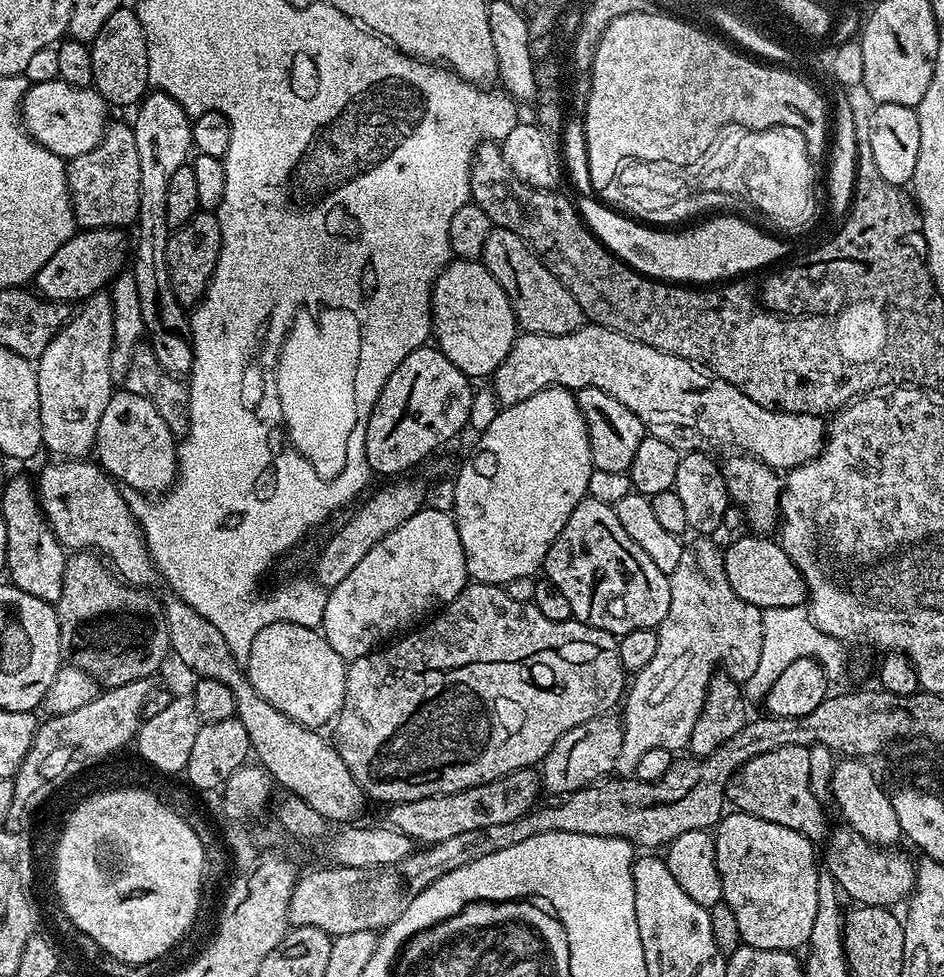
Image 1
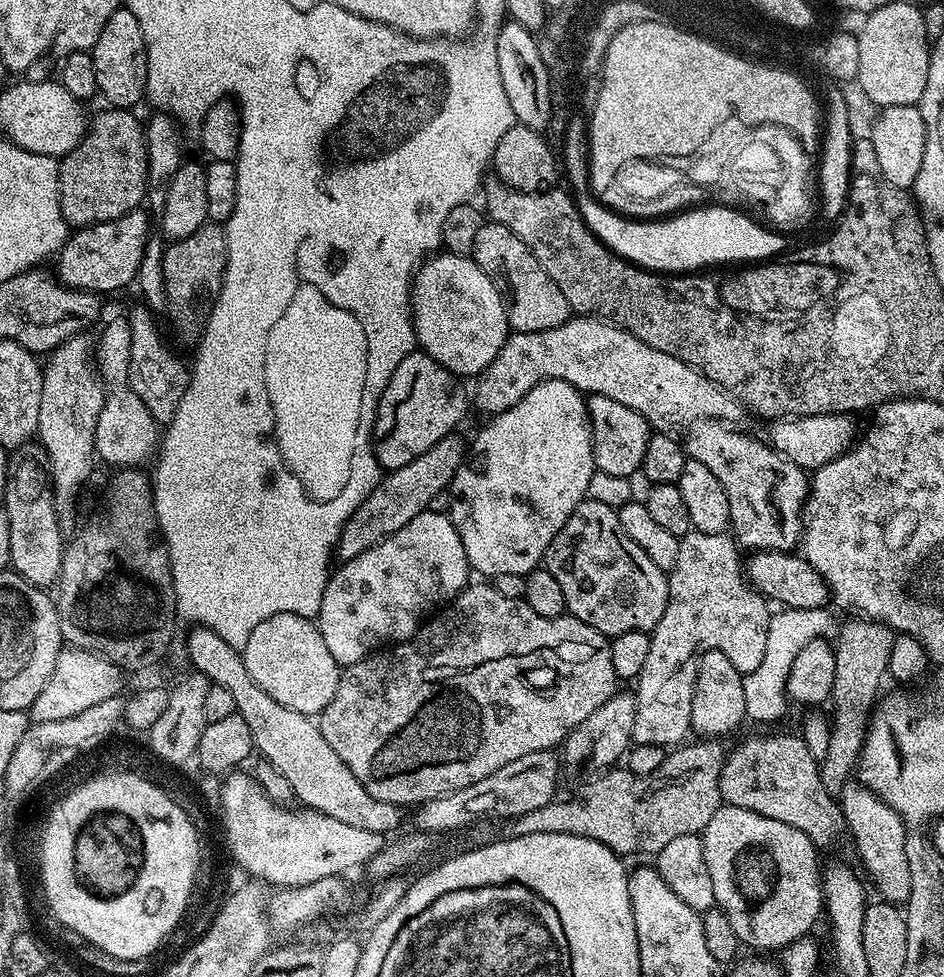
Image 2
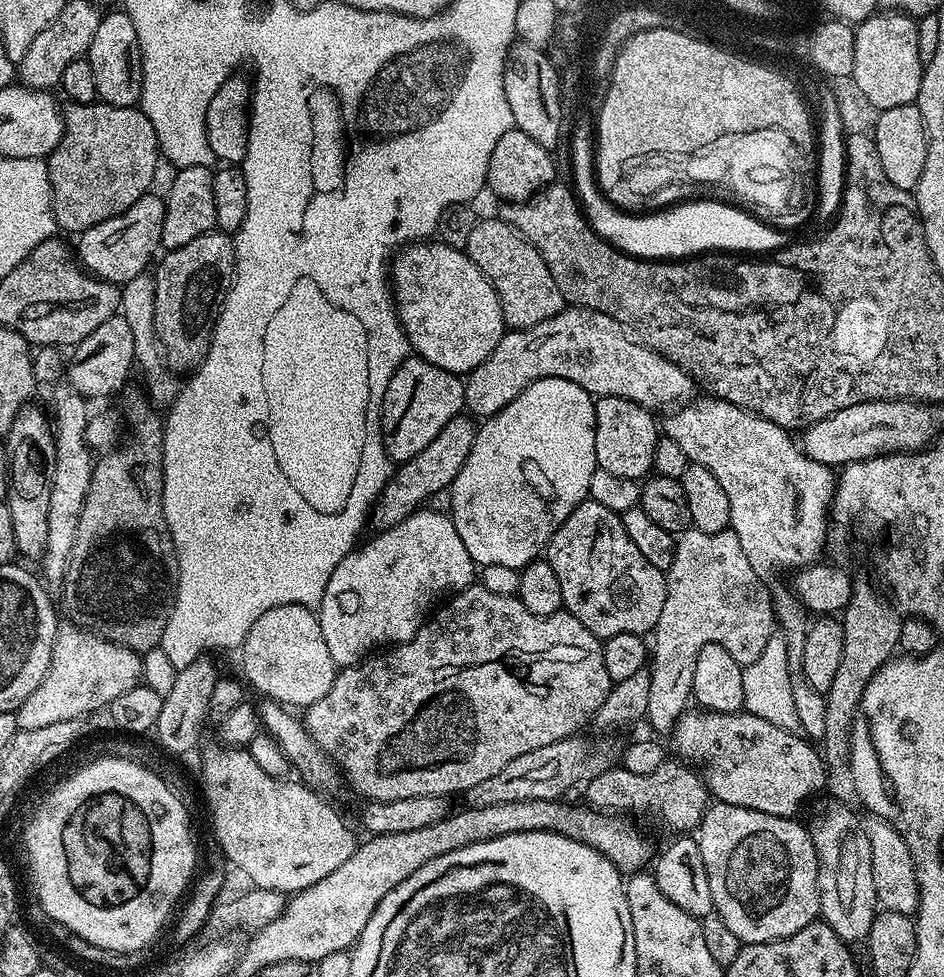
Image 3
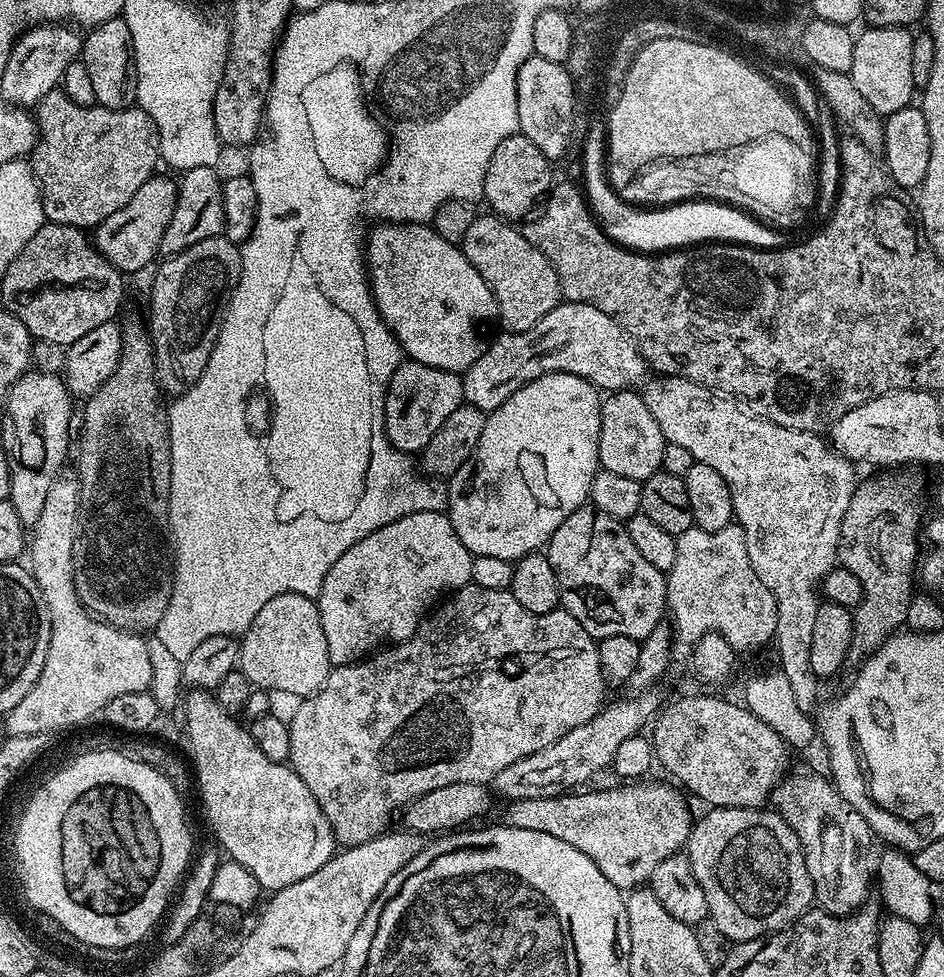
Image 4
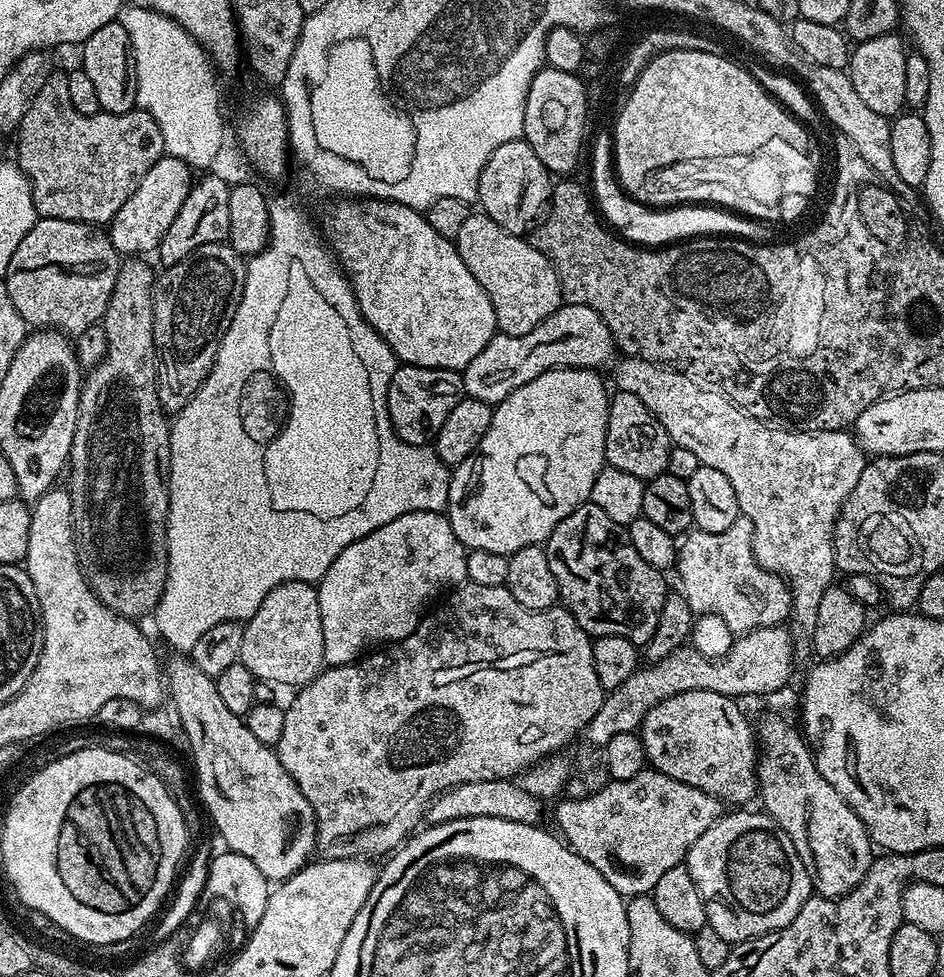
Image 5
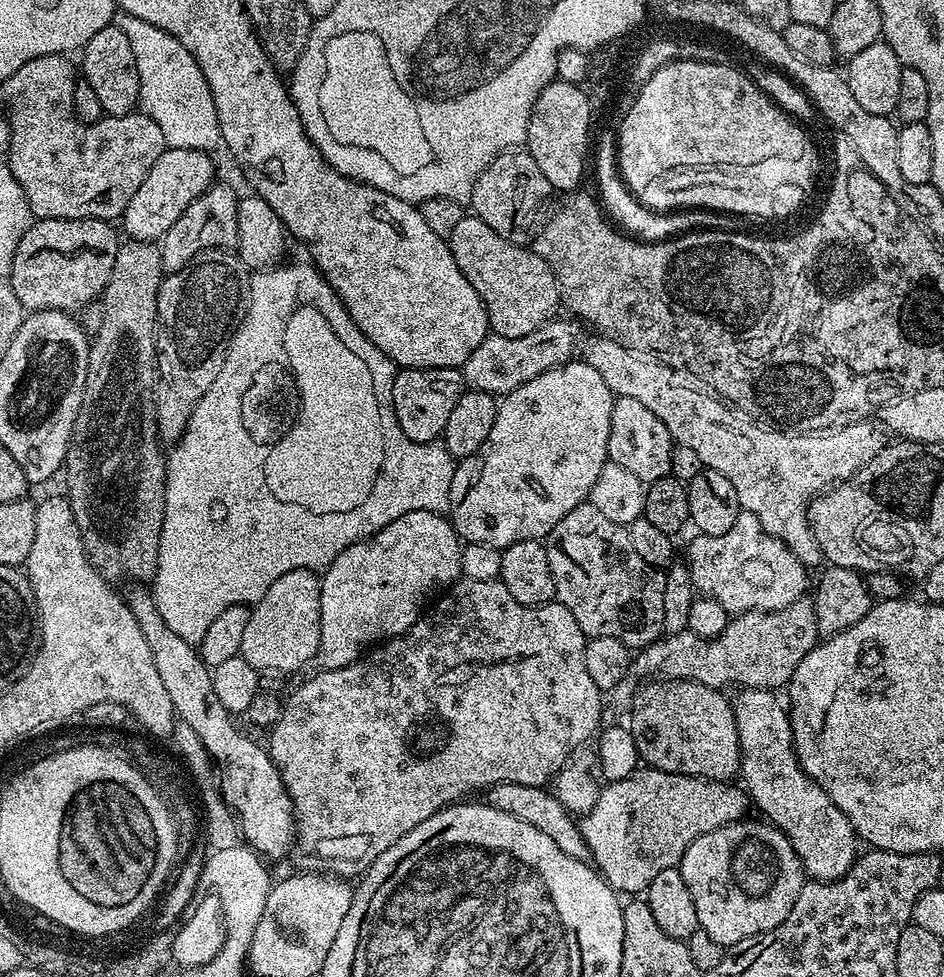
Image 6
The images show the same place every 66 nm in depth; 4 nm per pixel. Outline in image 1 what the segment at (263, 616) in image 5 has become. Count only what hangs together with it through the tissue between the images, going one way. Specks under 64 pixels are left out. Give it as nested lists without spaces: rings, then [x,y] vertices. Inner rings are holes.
[[[274,622],[262,630],[254,638],[254,646],[250,646],[250,658],[246,662],[248,680],[258,690],[270,706],[282,710],[294,722],[304,724],[307,728],[323,729],[323,724],[331,725],[340,715],[340,707],[346,694],[346,661],[337,654],[334,646],[317,629],[298,626],[294,622]]]

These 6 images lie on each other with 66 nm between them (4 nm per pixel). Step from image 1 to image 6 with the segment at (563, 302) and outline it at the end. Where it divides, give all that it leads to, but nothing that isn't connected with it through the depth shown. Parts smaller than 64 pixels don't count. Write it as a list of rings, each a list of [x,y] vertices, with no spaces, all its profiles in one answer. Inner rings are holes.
[[[465,214],[462,222],[454,229],[454,234],[447,236],[448,248],[454,254],[454,262],[458,262],[458,270],[478,290],[478,298],[482,298],[484,309],[488,315],[488,327],[495,335],[502,338],[522,338],[522,334],[530,334],[538,330],[546,321],[557,315],[556,308],[561,307],[560,287],[554,278],[554,270],[531,247],[506,242],[502,234],[494,234],[486,222],[482,222],[475,214]]]

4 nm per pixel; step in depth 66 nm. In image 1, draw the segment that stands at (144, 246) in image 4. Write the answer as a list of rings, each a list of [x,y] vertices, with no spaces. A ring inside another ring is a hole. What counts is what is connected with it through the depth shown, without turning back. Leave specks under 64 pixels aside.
[[[90,228],[77,231],[76,235],[64,240],[58,250],[50,254],[45,264],[40,265],[34,277],[34,288],[44,299],[71,305],[71,300],[83,302],[96,292],[105,291],[116,277],[125,271],[130,256],[130,240],[119,228]]]

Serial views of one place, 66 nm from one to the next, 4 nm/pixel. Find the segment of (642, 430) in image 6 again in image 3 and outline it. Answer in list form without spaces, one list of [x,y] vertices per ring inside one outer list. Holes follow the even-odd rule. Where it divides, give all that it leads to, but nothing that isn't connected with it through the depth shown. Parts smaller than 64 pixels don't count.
[[[601,396],[596,400],[594,450],[596,467],[610,470],[621,478],[643,481],[653,471],[654,450],[658,439],[658,420],[649,409],[617,396]]]

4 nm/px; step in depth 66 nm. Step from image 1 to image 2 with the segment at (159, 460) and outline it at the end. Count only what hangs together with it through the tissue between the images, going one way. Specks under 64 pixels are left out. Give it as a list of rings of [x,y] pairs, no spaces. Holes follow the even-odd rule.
[[[127,319],[112,320],[97,335],[94,340],[94,363],[100,379],[104,381],[104,405],[102,414],[98,414],[98,426],[94,430],[94,442],[96,443],[97,457],[108,464],[116,464],[120,468],[135,468],[144,466],[148,459],[155,457],[158,452],[158,445],[162,440],[162,428],[146,408],[145,402],[138,398],[131,390],[127,380],[127,370],[130,363],[130,326]]]

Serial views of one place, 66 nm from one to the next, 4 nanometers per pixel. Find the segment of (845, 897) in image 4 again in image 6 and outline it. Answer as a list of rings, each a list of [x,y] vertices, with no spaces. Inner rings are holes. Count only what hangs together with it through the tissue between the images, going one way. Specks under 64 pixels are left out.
[[[741,688],[731,697],[740,747],[739,779],[749,801],[767,823],[788,835],[805,873],[813,880],[837,880],[847,874],[858,855],[852,823],[830,802],[818,782],[806,774],[792,741],[792,718],[785,701],[767,688]]]

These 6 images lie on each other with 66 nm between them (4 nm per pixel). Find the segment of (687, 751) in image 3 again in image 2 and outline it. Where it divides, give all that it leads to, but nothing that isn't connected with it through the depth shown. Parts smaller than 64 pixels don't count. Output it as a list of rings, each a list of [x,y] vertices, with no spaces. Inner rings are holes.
[[[799,735],[756,736],[738,745],[736,752],[727,753],[720,775],[720,798],[724,804],[786,822],[824,850],[845,835],[846,825],[839,803],[823,788],[820,767]]]

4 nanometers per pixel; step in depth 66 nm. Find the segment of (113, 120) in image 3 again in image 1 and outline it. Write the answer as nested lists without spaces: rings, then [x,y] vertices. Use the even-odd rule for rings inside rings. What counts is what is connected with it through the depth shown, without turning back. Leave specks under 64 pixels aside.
[[[109,123],[102,142],[90,150],[90,154],[78,154],[67,161],[68,190],[72,198],[72,213],[81,229],[119,228],[135,225],[138,214],[138,142],[134,142],[131,123]]]

